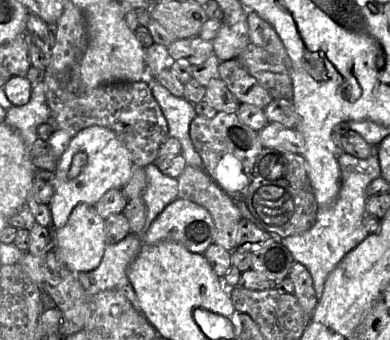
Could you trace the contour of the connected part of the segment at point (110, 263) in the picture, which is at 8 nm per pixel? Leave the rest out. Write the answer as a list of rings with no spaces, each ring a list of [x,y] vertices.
[[[129,232],[118,243],[106,244],[99,266],[92,271],[77,274],[84,290],[90,295],[116,290],[140,311],[136,293],[127,277],[127,269],[139,254],[142,244],[133,232]]]

